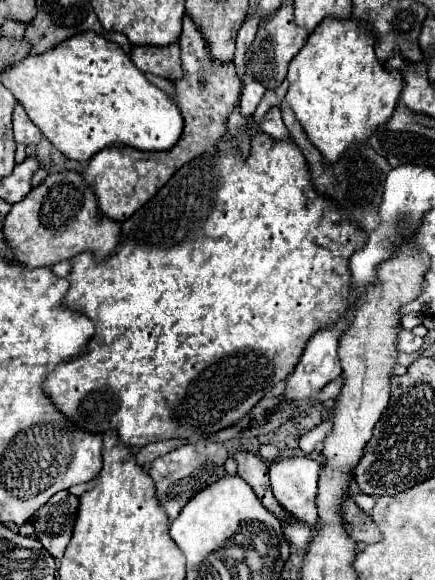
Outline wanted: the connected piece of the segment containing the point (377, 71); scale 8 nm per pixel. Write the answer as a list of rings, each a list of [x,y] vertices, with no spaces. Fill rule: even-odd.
[[[323,20],[323,24],[315,28],[315,32],[305,40],[305,46],[289,64],[289,72],[287,72],[289,90],[283,102],[295,114],[309,142],[321,152],[327,164],[335,164],[339,156],[347,152],[347,148],[353,148],[355,144],[365,144],[371,138],[371,132],[375,132],[375,128],[387,122],[397,108],[403,88],[401,74],[387,72],[385,66],[379,64],[373,46],[375,46],[375,38],[365,22]]]

